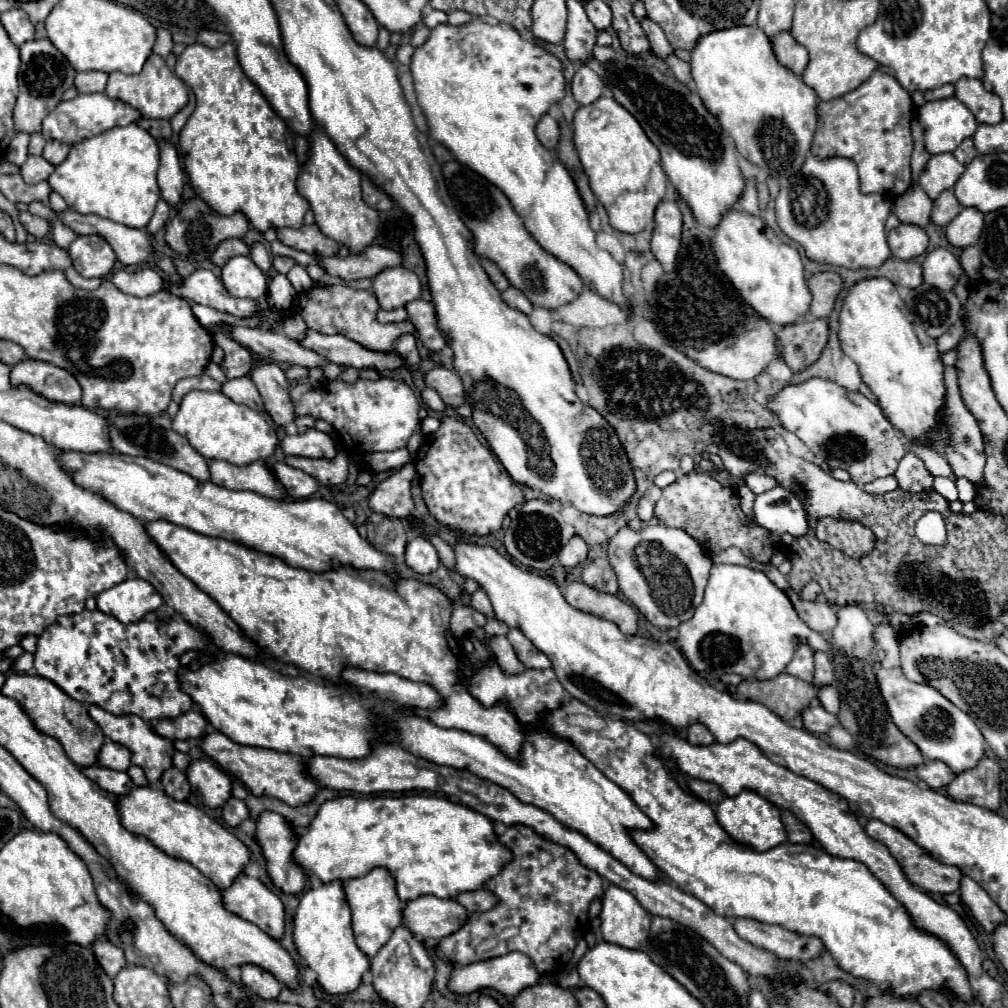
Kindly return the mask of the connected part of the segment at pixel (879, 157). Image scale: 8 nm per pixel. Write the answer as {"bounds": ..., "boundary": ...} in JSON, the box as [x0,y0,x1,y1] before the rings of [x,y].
{"bounds":[812,68,912,200],"boundary":[[[876,68],[860,88],[834,100],[818,102],[812,154],[818,158],[842,156],[854,160],[858,164],[862,192],[876,192],[894,200],[910,186],[912,106],[910,94],[898,84],[898,80]]]}

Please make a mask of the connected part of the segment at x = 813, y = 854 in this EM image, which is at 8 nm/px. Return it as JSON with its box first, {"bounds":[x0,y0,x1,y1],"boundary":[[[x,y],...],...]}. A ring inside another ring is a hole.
{"bounds":[544,698,972,1002],"boundary":[[[572,698],[570,704],[562,704],[558,710],[554,710],[552,714],[548,714],[548,716],[544,718],[544,726],[546,726],[548,730],[552,730],[556,736],[568,738],[592,764],[596,764],[596,768],[600,768],[600,772],[604,772],[612,782],[620,784],[620,788],[624,788],[624,792],[628,792],[628,794],[632,796],[632,800],[638,804],[638,808],[654,822],[654,828],[648,830],[648,832],[632,832],[634,842],[644,850],[644,854],[646,854],[678,888],[682,888],[684,892],[688,892],[688,894],[696,896],[698,900],[702,900],[704,904],[708,904],[716,914],[728,916],[728,918],[732,918],[732,916],[734,916],[734,918],[754,918],[754,920],[760,920],[760,922],[766,922],[766,924],[780,924],[782,928],[788,928],[788,930],[792,930],[792,932],[796,932],[796,934],[802,934],[802,936],[816,936],[816,938],[822,940],[824,950],[838,962],[838,966],[840,966],[844,972],[850,972],[852,976],[862,978],[862,980],[874,984],[880,992],[888,992],[888,994],[898,996],[898,998],[916,998],[918,994],[922,994],[922,992],[926,992],[926,990],[934,990],[934,992],[948,990],[948,992],[952,992],[958,1000],[962,1000],[962,1002],[972,1002],[972,990],[970,990],[970,984],[968,984],[968,976],[966,976],[964,966],[962,966],[960,960],[956,958],[956,954],[948,948],[948,944],[946,944],[944,940],[940,940],[938,936],[928,934],[928,932],[924,932],[922,928],[918,928],[918,926],[912,922],[908,910],[892,896],[892,892],[890,892],[890,890],[868,870],[868,866],[864,866],[862,862],[858,862],[858,860],[846,860],[846,858],[836,858],[836,856],[828,854],[826,850],[822,850],[820,846],[804,846],[804,844],[784,842],[784,844],[780,844],[780,846],[776,846],[776,848],[770,848],[770,850],[766,850],[766,852],[758,852],[758,850],[746,848],[744,844],[738,844],[738,842],[732,840],[732,838],[728,836],[728,832],[718,824],[714,810],[712,810],[706,802],[702,802],[702,800],[696,798],[694,794],[686,794],[686,792],[672,780],[672,776],[670,776],[670,772],[668,772],[668,768],[666,768],[666,764],[664,764],[660,758],[654,756],[654,744],[650,742],[650,738],[648,738],[646,734],[638,732],[638,730],[636,730],[632,724],[628,724],[628,722],[612,720],[612,718],[600,718],[592,708],[588,708],[584,702],[580,702],[580,700],[576,700],[576,698]],[[578,714],[594,716],[594,718],[598,718],[598,720],[602,720],[602,722],[600,722],[600,726],[598,726],[596,730],[582,728],[582,726],[576,724],[576,716],[578,716]]]}

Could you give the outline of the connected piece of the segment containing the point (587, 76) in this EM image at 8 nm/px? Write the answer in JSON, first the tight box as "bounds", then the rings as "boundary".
{"bounds":[572,64,606,106],"boundary":[[[586,64],[576,70],[576,74],[572,78],[572,94],[580,106],[586,106],[586,104],[592,104],[594,100],[598,100],[604,94],[604,90],[606,90],[606,86],[600,80],[600,76],[596,72],[592,72]]]}

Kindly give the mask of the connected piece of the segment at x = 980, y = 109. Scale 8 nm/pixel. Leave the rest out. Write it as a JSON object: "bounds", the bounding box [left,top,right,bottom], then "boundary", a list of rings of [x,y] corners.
{"bounds":[956,78,1002,124],"boundary":[[[962,78],[956,82],[956,98],[976,116],[980,124],[1002,122],[1002,104],[994,92],[982,86],[982,80]]]}

